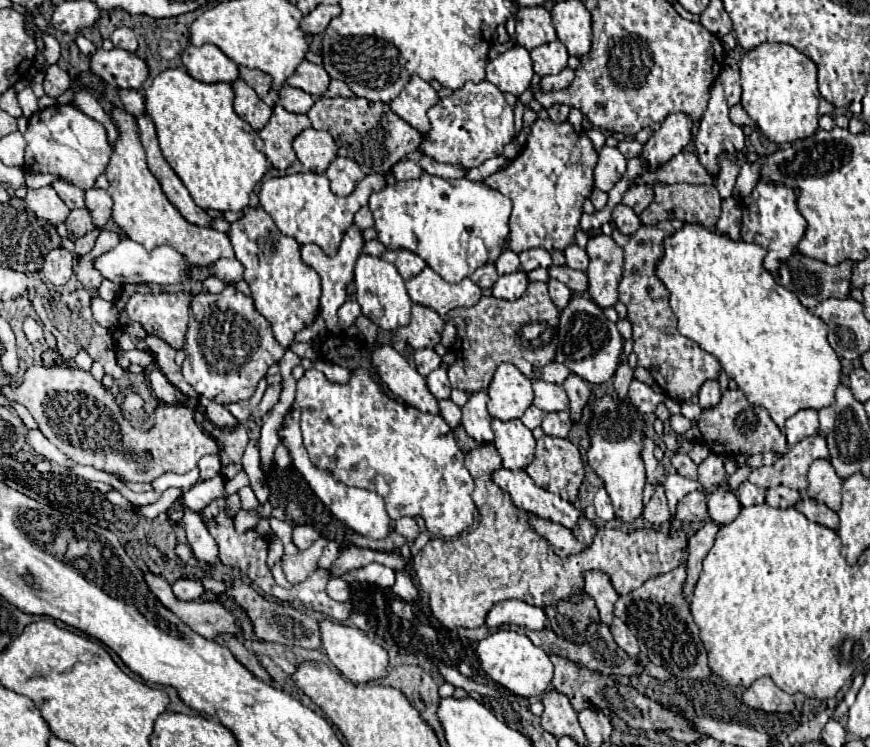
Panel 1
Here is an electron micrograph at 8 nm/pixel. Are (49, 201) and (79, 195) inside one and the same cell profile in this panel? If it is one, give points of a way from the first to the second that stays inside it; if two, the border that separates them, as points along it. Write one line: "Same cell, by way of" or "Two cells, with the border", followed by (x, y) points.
Two cells, with the border (52, 185), (52, 187), (57, 191), (59, 198), (63, 200), (63, 202), (67, 205), (67, 208), (70, 208), (70, 211)

